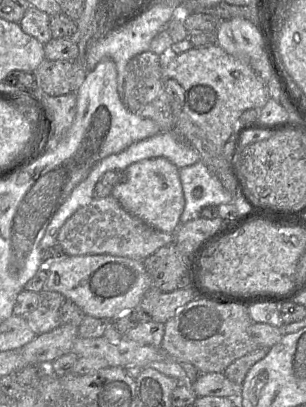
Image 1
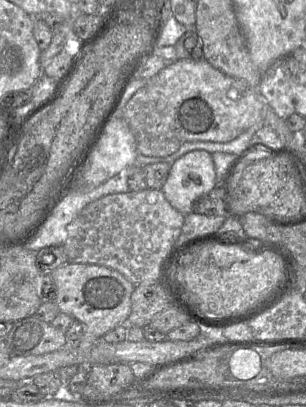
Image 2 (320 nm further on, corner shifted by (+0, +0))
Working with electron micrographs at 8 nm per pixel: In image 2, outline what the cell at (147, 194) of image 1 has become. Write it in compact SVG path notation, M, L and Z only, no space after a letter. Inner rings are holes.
M205 150L190 151L171 164L161 191L173 208L187 215L201 197L217 187L212 154Z

